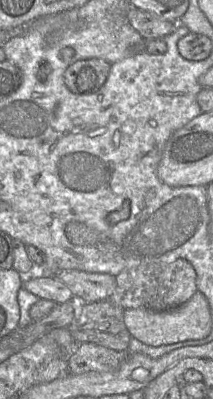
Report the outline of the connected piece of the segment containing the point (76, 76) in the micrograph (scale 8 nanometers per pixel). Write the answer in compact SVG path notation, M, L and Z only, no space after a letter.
M100 58L77 60L64 72L64 82L68 89L77 94L98 91L106 82L111 64Z

